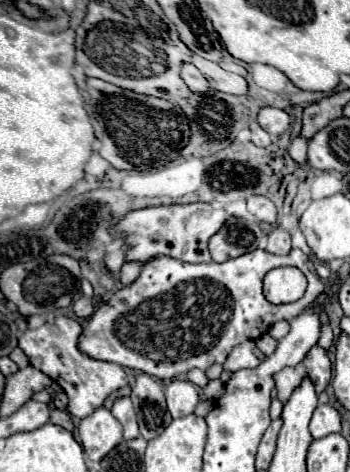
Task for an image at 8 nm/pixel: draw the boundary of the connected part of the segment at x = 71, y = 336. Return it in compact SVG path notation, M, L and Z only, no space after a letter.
M59 316L51 324L47 322L41 328L23 332L19 336L19 348L27 354L29 362L37 370L51 376L67 392L67 396L69 396L69 406L67 406L69 414L73 414L77 418L85 418L85 416L93 414L97 408L101 408L109 394L113 394L115 390L127 386L129 380L127 380L127 372L119 364L93 360L93 358L81 354L79 348L77 348L79 336L81 336L79 322L73 320L73 318L67 318L67 316Z

